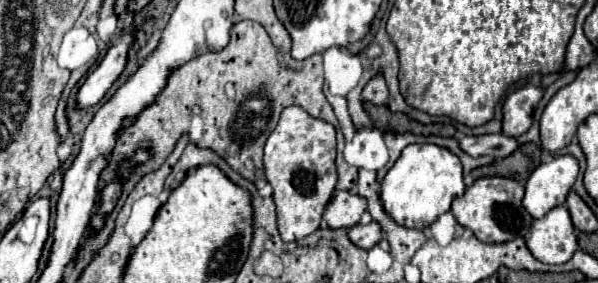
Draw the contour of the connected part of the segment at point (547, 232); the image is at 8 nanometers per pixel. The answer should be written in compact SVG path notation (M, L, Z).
M557 206L545 218L535 220L527 248L545 264L565 264L571 260L577 250L577 236L569 210L565 206Z

